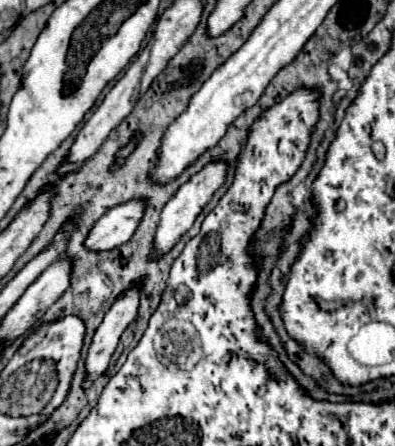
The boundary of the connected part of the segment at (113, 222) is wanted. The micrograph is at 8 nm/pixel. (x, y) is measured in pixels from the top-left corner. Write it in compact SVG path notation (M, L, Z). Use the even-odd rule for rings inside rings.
M139 199L109 209L101 219L93 223L85 239L85 249L107 251L127 243L141 221L143 209L145 203Z

